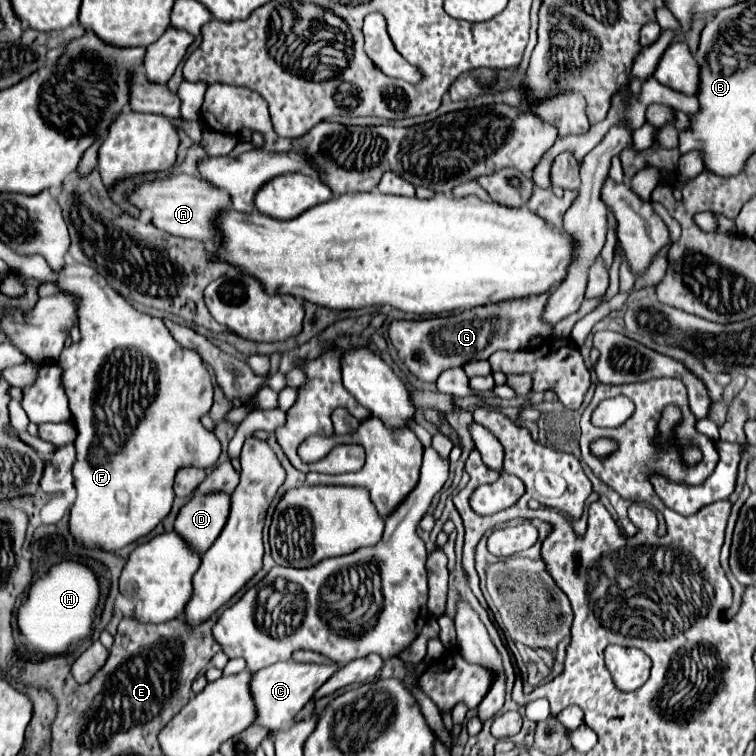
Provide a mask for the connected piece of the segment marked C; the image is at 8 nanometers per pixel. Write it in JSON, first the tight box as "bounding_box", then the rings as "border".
{"bounding_box":[250,661,338,731],"border":[[[282,661],[282,663],[274,663],[270,667],[264,667],[256,673],[252,673],[250,693],[252,693],[254,705],[256,705],[254,723],[260,727],[266,727],[268,731],[282,731],[282,729],[292,727],[298,711],[310,701],[310,697],[316,693],[316,689],[322,687],[332,677],[332,673],[336,669],[338,669],[338,665],[320,667],[320,665],[310,665],[310,663]]]}

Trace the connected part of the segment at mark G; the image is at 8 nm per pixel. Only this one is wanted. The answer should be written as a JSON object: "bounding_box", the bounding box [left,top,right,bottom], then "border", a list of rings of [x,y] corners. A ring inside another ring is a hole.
{"bounding_box":[388,295,552,381],"border":[[[546,295],[536,299],[516,299],[516,303],[496,303],[492,307],[476,307],[450,317],[434,317],[420,321],[392,321],[388,327],[390,341],[402,363],[422,381],[436,381],[438,375],[452,367],[462,367],[466,361],[488,359],[494,351],[526,349],[534,335],[550,337],[552,327],[540,319]]]}

